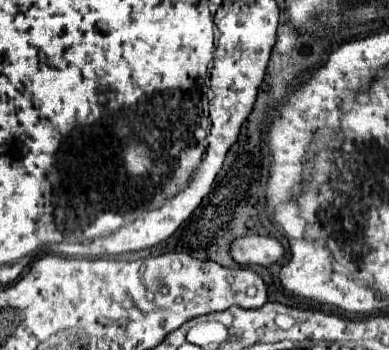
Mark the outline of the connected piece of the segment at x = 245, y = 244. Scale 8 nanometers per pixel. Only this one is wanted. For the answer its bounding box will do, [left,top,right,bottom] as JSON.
[230,235,284,267]

